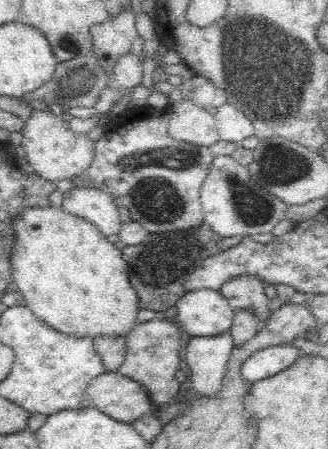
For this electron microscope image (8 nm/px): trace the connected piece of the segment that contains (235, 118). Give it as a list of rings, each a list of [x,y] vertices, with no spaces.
[[[223,104],[214,118],[220,140],[241,146],[244,139],[254,136],[251,120],[231,104]]]

